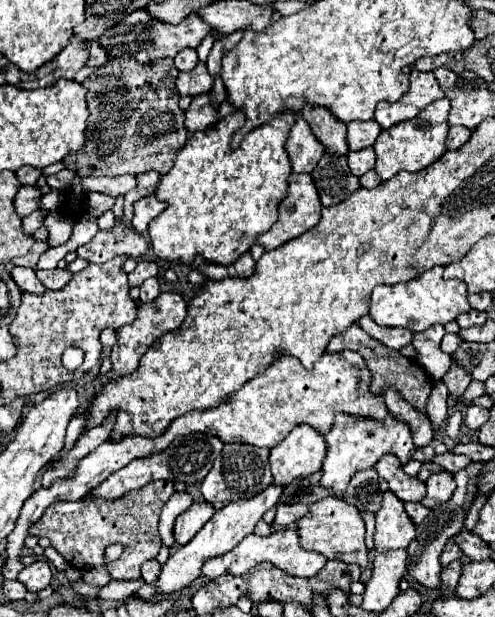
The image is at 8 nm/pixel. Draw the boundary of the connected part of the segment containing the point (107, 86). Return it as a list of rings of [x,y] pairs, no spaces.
[[[110,59],[102,67],[94,69],[94,73],[84,81],[88,87],[88,129],[86,129],[86,143],[78,153],[70,153],[64,163],[68,169],[74,169],[78,177],[82,175],[126,175],[126,173],[146,173],[158,171],[166,175],[172,167],[176,157],[176,149],[184,145],[188,131],[184,127],[184,111],[178,107],[180,95],[176,91],[176,77],[178,69],[174,67],[172,59],[160,59],[152,63],[138,63],[132,59]]]

